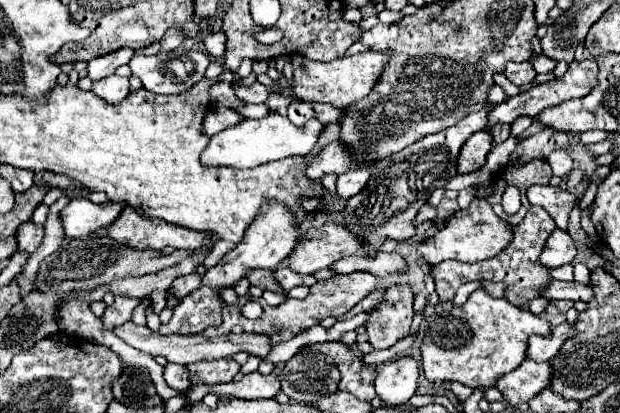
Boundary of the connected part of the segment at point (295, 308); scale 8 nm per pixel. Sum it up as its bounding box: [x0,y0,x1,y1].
[202,271,378,341]

